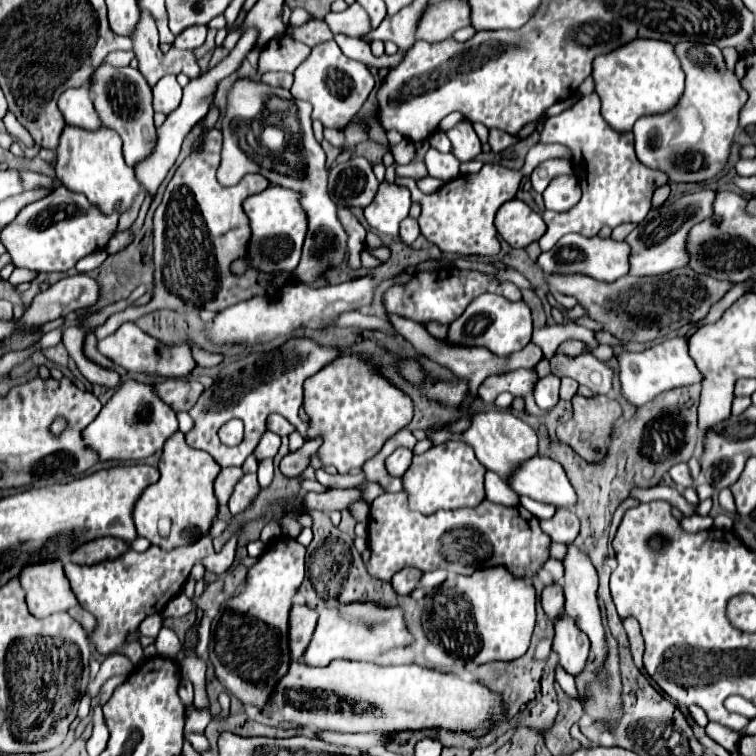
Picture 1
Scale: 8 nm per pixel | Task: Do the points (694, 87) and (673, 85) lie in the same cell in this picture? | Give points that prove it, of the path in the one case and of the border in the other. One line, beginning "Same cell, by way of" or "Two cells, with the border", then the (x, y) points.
Two cells, with the border (647, 115), (670, 111), (672, 108), (675, 108), (675, 105), (679, 103), (683, 96), (686, 74), (684, 74), (679, 58), (675, 55), (674, 46)

